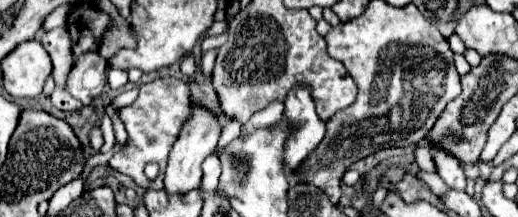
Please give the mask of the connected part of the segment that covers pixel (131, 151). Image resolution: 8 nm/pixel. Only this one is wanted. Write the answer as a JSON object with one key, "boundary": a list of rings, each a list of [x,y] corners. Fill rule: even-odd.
{"boundary":[[[160,78],[150,84],[140,86],[140,94],[134,100],[134,104],[120,108],[120,120],[126,126],[128,132],[128,144],[116,152],[110,160],[110,166],[126,176],[130,176],[138,186],[142,188],[162,188],[164,180],[164,168],[168,154],[172,150],[172,144],[176,142],[184,122],[190,118],[190,90],[188,84],[178,78]],[[148,162],[156,162],[160,166],[160,174],[156,180],[148,180],[144,174],[144,166]]]}

